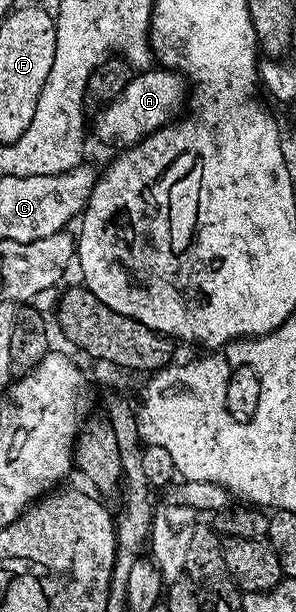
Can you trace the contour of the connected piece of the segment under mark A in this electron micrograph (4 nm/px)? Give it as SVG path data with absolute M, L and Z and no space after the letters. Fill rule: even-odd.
M149 67L137 72L125 90L99 112L100 130L96 133L97 139L109 145L112 151L132 149L139 141L146 140L151 133L175 122L183 114L180 112L186 109L184 85L185 78L171 69Z

